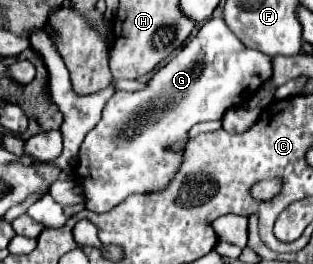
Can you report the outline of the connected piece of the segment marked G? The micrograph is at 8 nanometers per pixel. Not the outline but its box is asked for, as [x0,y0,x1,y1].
[75,16,271,212]

